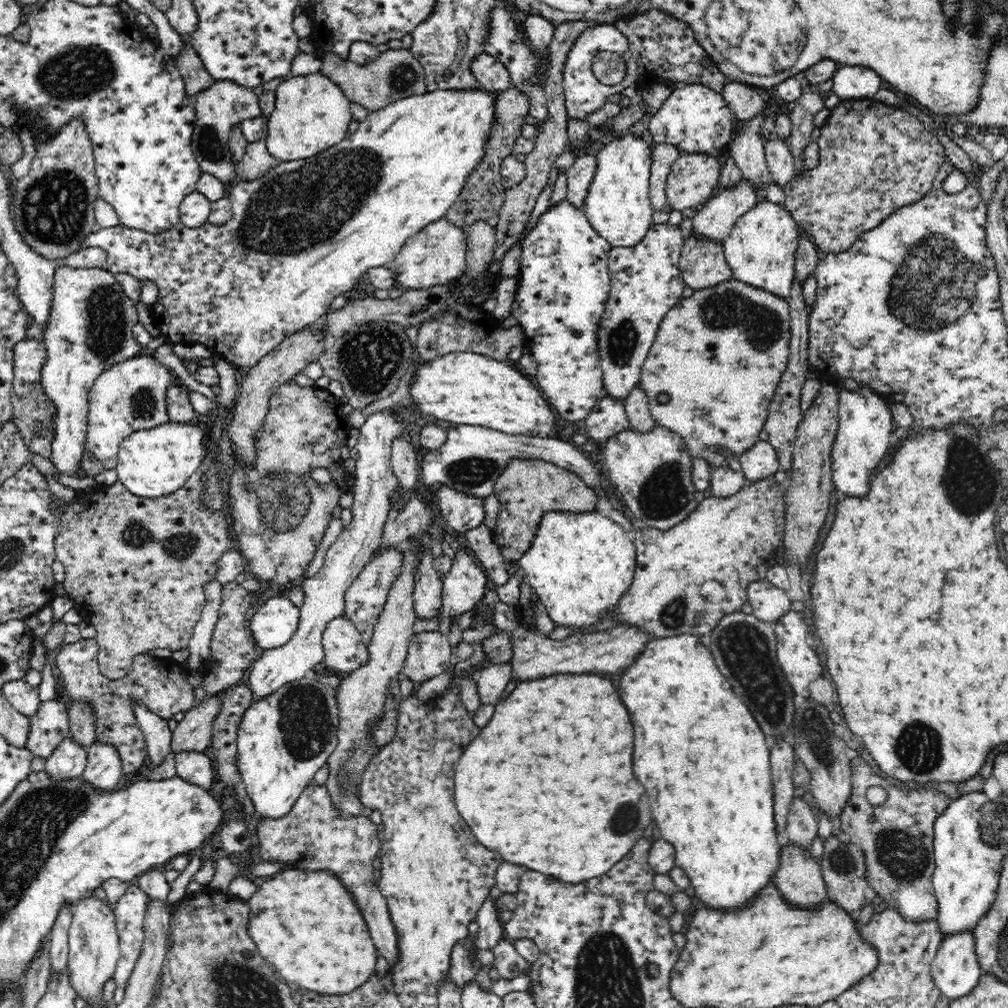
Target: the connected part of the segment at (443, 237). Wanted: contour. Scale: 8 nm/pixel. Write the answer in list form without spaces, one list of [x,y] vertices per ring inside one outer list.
[[[444,216],[426,225],[422,231],[404,243],[401,252],[389,267],[395,272],[400,287],[402,285],[410,289],[424,289],[462,279],[468,270],[466,254],[467,241],[464,229],[450,223]]]

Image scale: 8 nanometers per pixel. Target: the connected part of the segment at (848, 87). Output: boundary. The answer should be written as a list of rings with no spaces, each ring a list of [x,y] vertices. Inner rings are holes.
[[[839,66],[831,80],[832,94],[836,94],[840,101],[874,97],[882,86],[882,78],[862,66]]]

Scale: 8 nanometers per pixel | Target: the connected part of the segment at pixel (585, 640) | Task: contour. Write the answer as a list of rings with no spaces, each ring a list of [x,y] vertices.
[[[502,601],[495,605],[496,612],[493,615],[493,624],[498,630],[510,630],[513,642],[513,656],[511,660],[510,680],[516,684],[532,682],[540,678],[548,678],[554,674],[584,674],[584,672],[596,672],[596,674],[610,674],[629,667],[633,660],[642,652],[646,641],[652,636],[643,630],[633,626],[622,625],[612,627],[591,634],[576,633],[557,640],[551,637],[542,637],[533,629],[525,628],[517,623],[514,617],[514,606]]]

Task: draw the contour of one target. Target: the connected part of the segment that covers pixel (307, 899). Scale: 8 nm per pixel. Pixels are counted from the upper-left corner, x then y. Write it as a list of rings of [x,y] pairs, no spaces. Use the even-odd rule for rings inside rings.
[[[287,869],[276,877],[258,881],[258,888],[244,902],[250,909],[250,935],[262,956],[272,962],[288,982],[296,982],[318,994],[340,996],[354,992],[372,977],[378,952],[372,944],[366,920],[340,875],[330,870]]]

